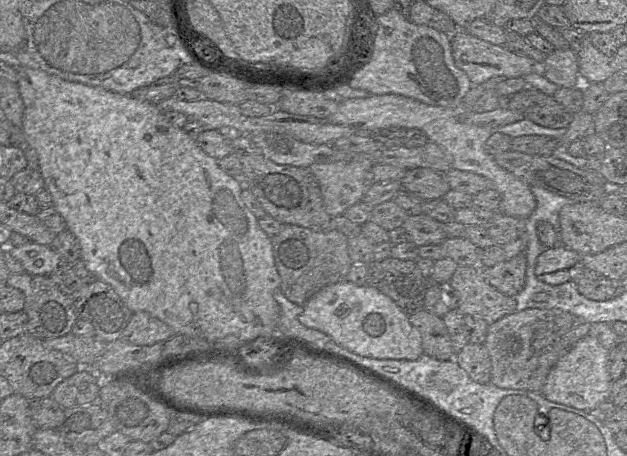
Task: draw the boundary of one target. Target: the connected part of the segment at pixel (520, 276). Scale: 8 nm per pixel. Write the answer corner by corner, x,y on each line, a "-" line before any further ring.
524,252
507,258
504,261
483,268
487,282
500,292
515,297
520,293
526,283
527,260

